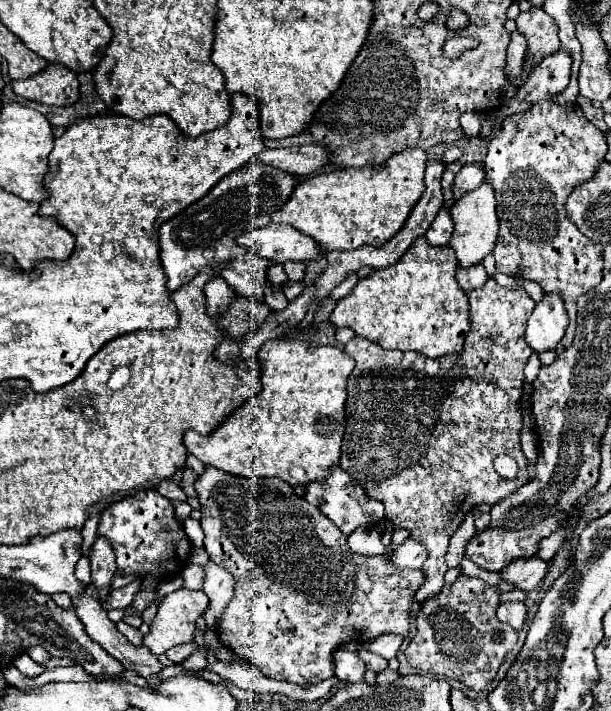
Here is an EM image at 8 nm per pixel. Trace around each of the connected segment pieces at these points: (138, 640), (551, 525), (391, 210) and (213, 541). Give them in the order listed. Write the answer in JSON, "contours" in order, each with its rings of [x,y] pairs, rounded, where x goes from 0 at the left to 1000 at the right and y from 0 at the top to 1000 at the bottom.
{"contours":[[[[196,875],[193,880],[190,880],[219,909],[232,909],[232,900],[236,900],[236,895],[232,895],[232,889],[226,886],[226,883],[216,883],[216,880],[206,880],[203,875]]],[[[917,720],[913,726],[900,726],[894,731],[887,731],[887,737],[858,743],[858,745],[822,745],[822,743],[795,743],[792,748],[779,751],[769,765],[763,768],[763,785],[769,785],[776,793],[782,793],[786,799],[795,799],[802,805],[818,805],[835,788],[851,785],[851,782],[871,782],[881,776],[881,765],[890,754],[903,751],[913,745],[913,737],[930,729],[930,723]]],[[[694,211],[651,214],[625,233],[563,236],[498,250],[481,262],[475,281],[445,301],[445,312],[475,315],[514,335],[524,354],[579,352],[592,343],[625,346],[664,312],[694,270]]],[[[337,655],[334,664],[324,669],[324,675],[318,678],[318,689],[321,689],[327,712],[331,712],[327,737],[331,737],[331,745],[337,751],[334,774],[340,776],[347,790],[370,799],[386,813],[383,841],[373,847],[373,852],[363,864],[363,878],[360,878],[360,883],[354,883],[354,892],[373,914],[380,914],[390,923],[399,923],[409,931],[409,937],[416,937],[429,948],[435,948],[442,954],[452,954],[452,956],[468,956],[468,959],[481,959],[481,962],[517,962],[517,959],[527,959],[527,956],[547,951],[547,925],[543,925],[543,920],[553,914],[553,909],[563,897],[573,897],[586,906],[596,906],[596,903],[602,903],[602,900],[609,900],[622,892],[632,892],[632,889],[645,889],[645,892],[655,892],[655,895],[668,892],[668,861],[671,861],[671,850],[678,844],[678,835],[687,827],[691,816],[694,816],[691,802],[651,805],[651,799],[645,799],[645,793],[638,793],[635,782],[589,782],[589,779],[579,779],[566,765],[566,754],[560,754],[560,748],[553,748],[553,743],[543,737],[543,731],[527,726],[527,720],[520,720],[520,714],[504,709],[498,700],[484,698],[478,684],[465,681],[465,675],[458,675],[458,672],[412,675],[412,672],[403,672],[403,669],[380,669],[380,667],[373,667],[367,661],[357,661],[350,655]]]]}

